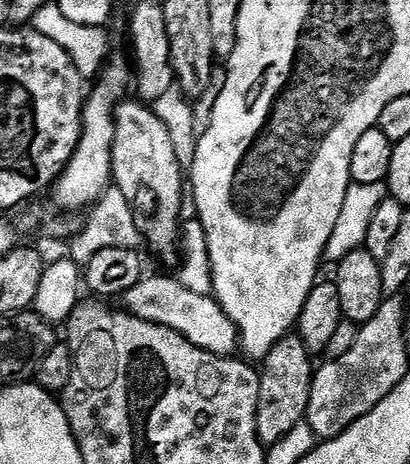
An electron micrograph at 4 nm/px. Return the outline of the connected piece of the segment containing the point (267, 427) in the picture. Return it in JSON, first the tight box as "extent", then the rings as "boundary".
{"extent":[255,334,314,446],"boundary":[[[296,334],[284,336],[271,348],[270,354],[264,356],[259,369],[258,413],[255,414],[255,428],[261,444],[271,446],[285,437],[294,426],[305,423],[314,375],[312,360],[314,360],[313,353],[306,350],[306,346]]]}

